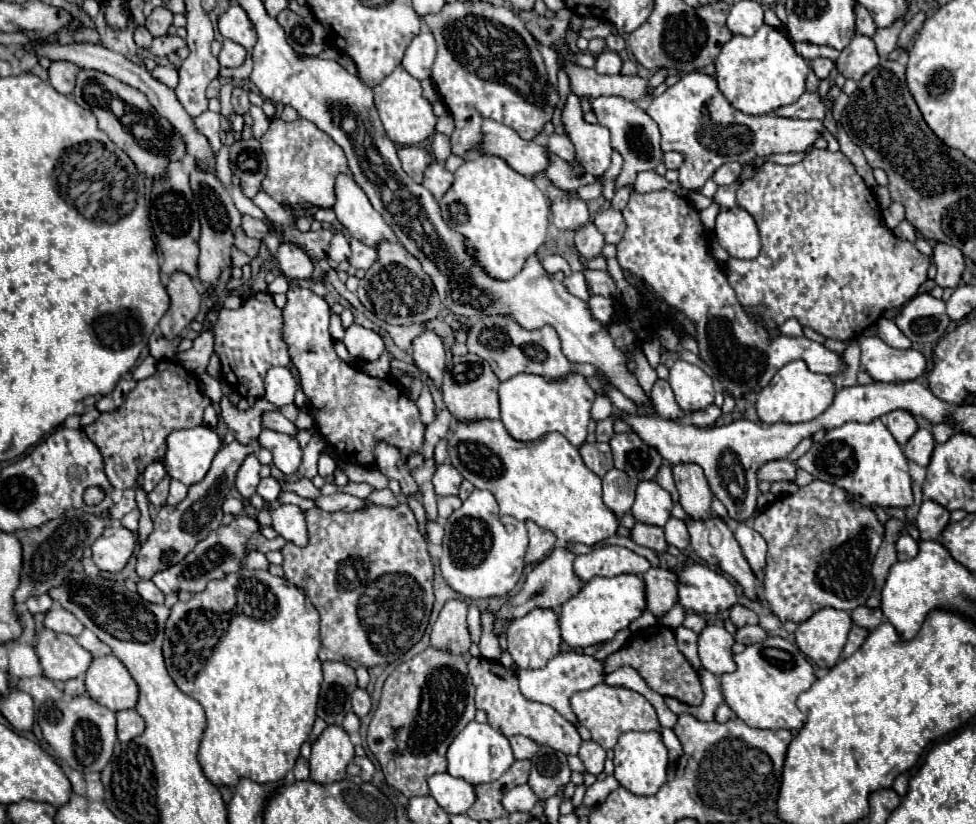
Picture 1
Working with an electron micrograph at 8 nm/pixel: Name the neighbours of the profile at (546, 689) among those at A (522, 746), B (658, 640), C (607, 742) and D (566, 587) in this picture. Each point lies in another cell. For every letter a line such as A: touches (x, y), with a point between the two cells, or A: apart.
A: apart
B: touches (602, 669)
C: touches (577, 692)
D: apart

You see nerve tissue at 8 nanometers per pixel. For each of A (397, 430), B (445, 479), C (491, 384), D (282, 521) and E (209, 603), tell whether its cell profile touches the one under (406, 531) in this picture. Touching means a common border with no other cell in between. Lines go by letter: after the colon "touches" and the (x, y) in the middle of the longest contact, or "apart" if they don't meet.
A: apart
B: apart
C: apart
D: touches (307, 533)
E: touches (316, 610)

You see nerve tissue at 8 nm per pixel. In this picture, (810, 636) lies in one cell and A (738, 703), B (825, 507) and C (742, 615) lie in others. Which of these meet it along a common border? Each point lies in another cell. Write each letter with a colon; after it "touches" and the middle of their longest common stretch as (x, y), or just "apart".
A: touches (802, 651)
B: touches (823, 608)
C: apart

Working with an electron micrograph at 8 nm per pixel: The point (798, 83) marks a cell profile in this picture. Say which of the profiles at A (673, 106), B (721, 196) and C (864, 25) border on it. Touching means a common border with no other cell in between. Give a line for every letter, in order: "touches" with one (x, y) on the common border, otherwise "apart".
A: touches (733, 106)
B: apart
C: apart

